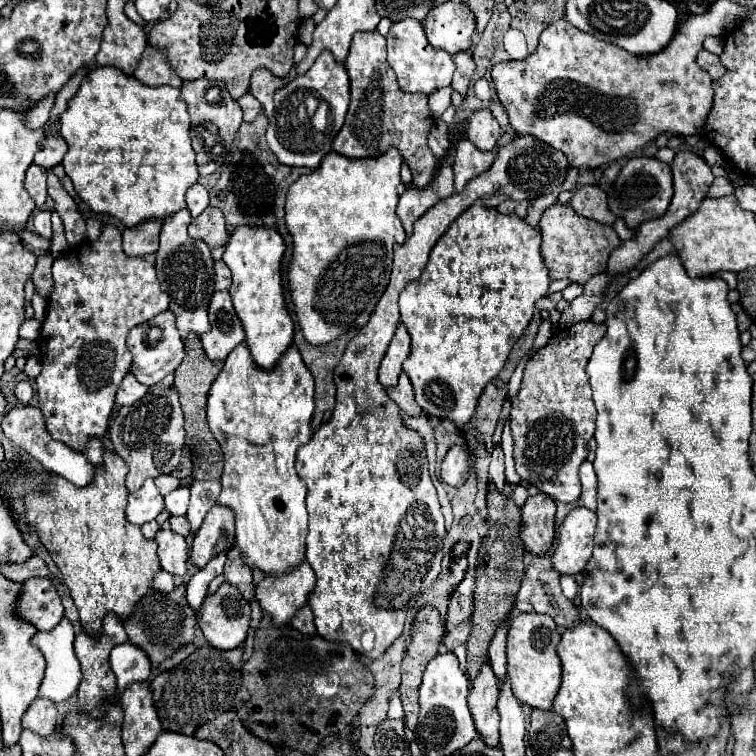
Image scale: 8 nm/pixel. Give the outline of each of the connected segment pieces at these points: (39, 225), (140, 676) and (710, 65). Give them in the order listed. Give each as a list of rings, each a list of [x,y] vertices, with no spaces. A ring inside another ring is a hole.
[[[38,211],[34,217],[34,227],[36,233],[42,235],[44,239],[52,237],[52,225],[50,225],[50,211]]]
[[[122,643],[112,649],[110,667],[118,679],[118,693],[122,693],[128,683],[146,681],[150,677],[148,655],[132,643]]]
[[[702,49],[702,51],[698,53],[696,63],[698,63],[706,73],[710,73],[710,77],[712,77],[712,79],[718,79],[718,77],[722,77],[722,75],[726,73],[726,69],[722,67],[722,63],[720,63],[718,55],[708,53],[706,49]]]

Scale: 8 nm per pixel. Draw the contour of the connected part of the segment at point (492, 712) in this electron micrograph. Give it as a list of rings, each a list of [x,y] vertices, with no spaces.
[[[482,665],[482,671],[478,673],[470,695],[468,705],[474,717],[474,725],[478,729],[478,735],[484,739],[486,745],[498,747],[498,713],[496,713],[496,697],[498,697],[498,681],[492,673],[490,665]]]

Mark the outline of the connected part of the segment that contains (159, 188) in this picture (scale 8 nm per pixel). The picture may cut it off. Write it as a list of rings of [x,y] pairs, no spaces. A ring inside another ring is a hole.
[[[96,67],[86,73],[80,91],[60,115],[60,135],[68,143],[62,165],[80,199],[94,213],[108,213],[128,229],[136,223],[164,219],[178,209],[184,209],[186,189],[198,181],[190,139],[190,117],[186,101],[180,97],[180,89],[142,85],[138,79],[124,75],[116,67]]]

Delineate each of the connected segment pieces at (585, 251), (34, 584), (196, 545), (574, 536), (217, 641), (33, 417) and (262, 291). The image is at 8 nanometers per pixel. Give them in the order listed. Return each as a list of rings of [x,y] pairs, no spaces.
[[[554,203],[540,219],[542,233],[542,255],[550,269],[550,279],[570,279],[572,283],[584,285],[590,277],[606,273],[606,263],[610,253],[622,243],[612,227],[600,225],[594,219],[578,215],[570,205]]]
[[[48,577],[28,579],[24,583],[24,593],[18,607],[20,617],[30,621],[38,631],[54,629],[64,617],[60,595]]]
[[[214,505],[202,521],[202,527],[194,535],[192,543],[192,563],[204,567],[212,557],[234,545],[234,513],[224,505]]]
[[[584,507],[572,509],[556,535],[556,551],[552,553],[552,567],[562,575],[576,575],[584,571],[592,555],[592,537],[596,531],[596,513]]]
[[[222,583],[216,593],[204,599],[198,623],[212,647],[234,649],[248,635],[250,603],[240,597],[234,585]]]
[[[34,405],[12,407],[2,417],[2,431],[10,441],[14,441],[18,447],[22,447],[32,459],[40,461],[44,465],[44,469],[48,469],[50,473],[56,473],[56,475],[64,477],[66,481],[74,483],[76,487],[86,487],[86,485],[92,483],[96,467],[82,453],[78,453],[74,449],[68,449],[68,445],[64,445],[60,441],[54,441],[50,437],[50,433],[46,431],[46,425],[44,425],[44,415],[40,413],[38,407],[34,407]]]
[[[240,225],[236,233],[230,235],[224,245],[224,263],[232,271],[232,303],[246,331],[246,345],[250,353],[262,369],[272,369],[276,359],[288,349],[292,343],[294,321],[286,307],[284,287],[282,287],[282,257],[286,251],[286,243],[276,229],[252,229],[248,225]]]

